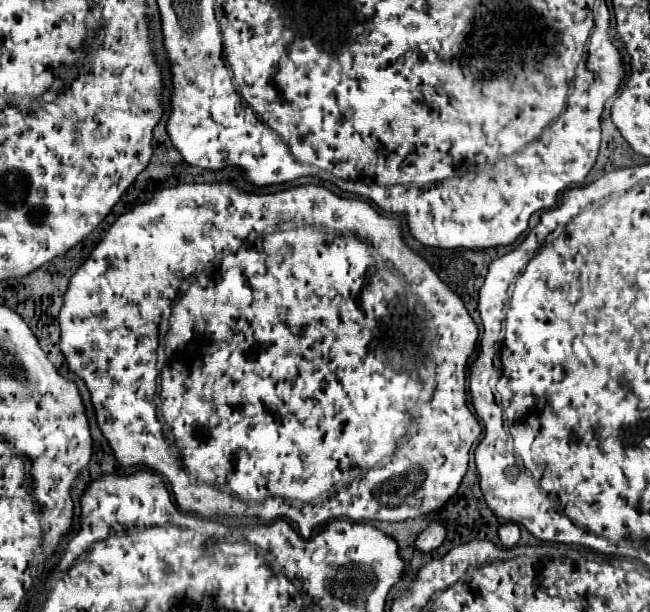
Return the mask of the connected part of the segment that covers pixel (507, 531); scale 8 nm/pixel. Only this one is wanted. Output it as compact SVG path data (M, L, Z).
M512 522L502 524L500 530L498 530L498 536L500 536L500 542L502 542L506 548L512 548L512 546L516 546L518 540L520 540L520 528L518 528L516 524L512 524Z

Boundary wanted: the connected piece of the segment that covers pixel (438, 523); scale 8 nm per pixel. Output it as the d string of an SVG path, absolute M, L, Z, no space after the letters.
M434 520L434 522L418 536L416 546L418 546L418 550L422 550L422 552L432 552L432 550L436 550L436 548L444 542L446 534L448 534L446 524L444 524L442 520Z

